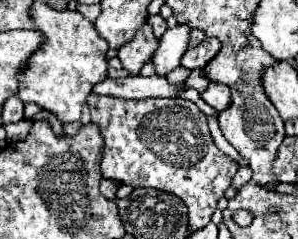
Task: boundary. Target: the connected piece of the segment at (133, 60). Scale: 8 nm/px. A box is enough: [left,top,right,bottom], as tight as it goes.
[117,23,159,75]

